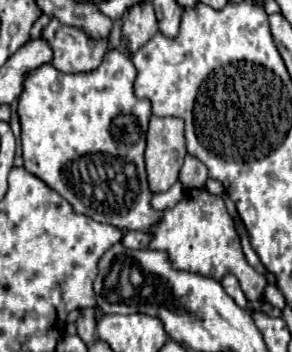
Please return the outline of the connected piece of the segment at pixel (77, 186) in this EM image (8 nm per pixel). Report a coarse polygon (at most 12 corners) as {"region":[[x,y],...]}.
{"region":[[110,49],[90,73],[28,73],[24,167],[76,213],[152,233],[174,269],[266,279],[222,197],[156,211],[152,109]]}

